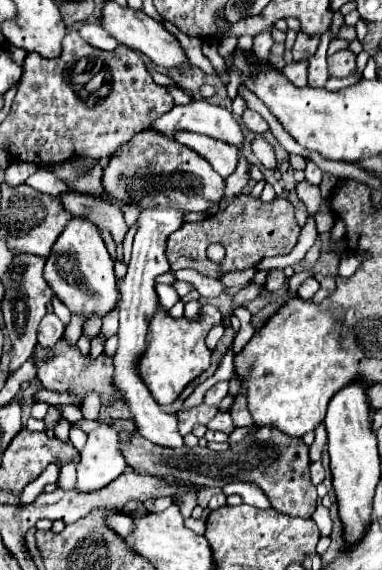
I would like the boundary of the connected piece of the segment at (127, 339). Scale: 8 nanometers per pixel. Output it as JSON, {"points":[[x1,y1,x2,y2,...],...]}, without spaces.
{"points":[[173,208,163,210,143,210,139,220,139,230,133,240,133,254,129,262,127,276,121,282,121,310,119,310,119,346,115,352,115,386,121,392,121,398,125,404,129,404,133,422,137,426,137,434,147,438,153,444,167,446,167,448,183,448,183,436,177,428,177,414,167,414,159,408,159,404,151,398,151,392,143,384,143,380,137,374,137,360,145,350,145,334,149,320,157,312,157,294,155,294,155,276,165,274,169,270,169,262,165,256,167,238,171,232,175,232,183,224,183,212]]}

